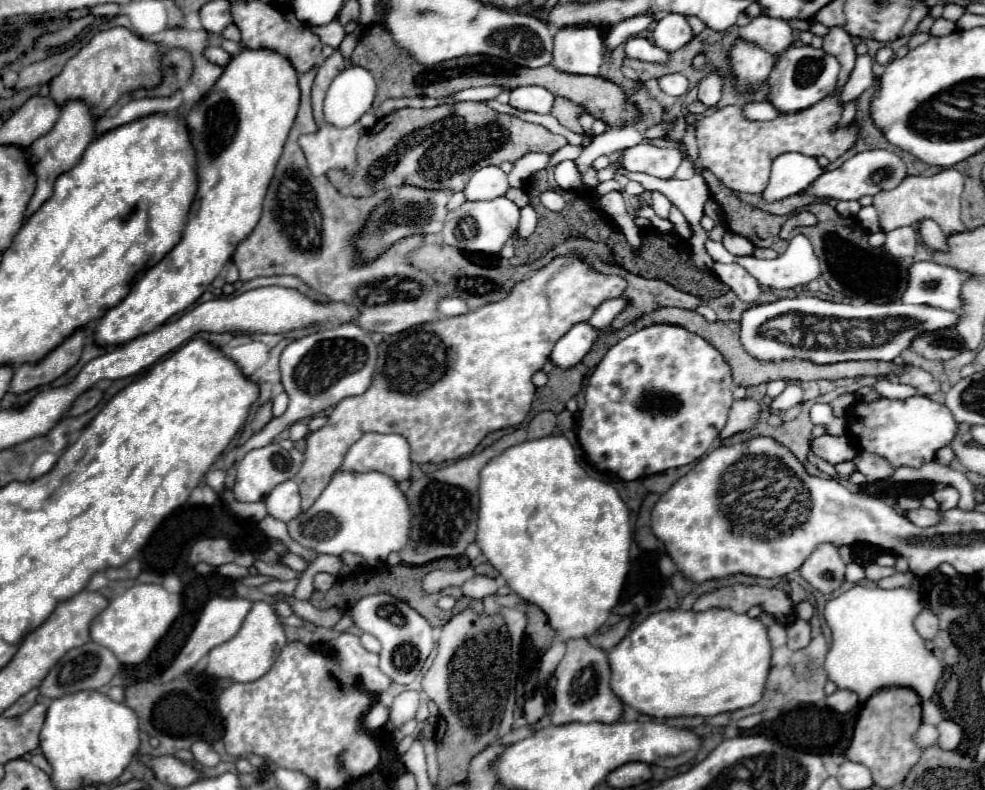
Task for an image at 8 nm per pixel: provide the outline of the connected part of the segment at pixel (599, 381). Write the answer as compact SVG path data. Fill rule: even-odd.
M658 323L618 341L596 365L586 385L586 407L580 413L578 441L598 471L616 473L622 481L664 473L698 461L718 439L732 407L732 369L724 355L700 335L680 325Z

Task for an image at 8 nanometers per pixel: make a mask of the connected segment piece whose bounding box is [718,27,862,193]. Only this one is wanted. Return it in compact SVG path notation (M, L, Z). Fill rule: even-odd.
M832 27L830 33L824 37L824 51L838 59L840 75L838 75L836 89L828 97L818 101L816 105L802 109L798 113L786 113L786 115L782 113L772 121L748 121L734 107L720 109L720 173L718 173L718 179L730 191L762 193L768 185L772 161L786 151L796 151L796 153L810 155L810 157L824 155L830 161L836 161L848 149L856 147L860 133L862 133L860 121L840 125L840 117L842 117L840 93L854 69L856 47L852 43L852 37L842 27Z

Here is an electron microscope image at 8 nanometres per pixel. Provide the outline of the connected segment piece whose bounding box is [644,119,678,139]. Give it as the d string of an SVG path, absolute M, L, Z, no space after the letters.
M672 119L672 121L668 121L668 123L660 123L660 125L656 125L656 127L648 129L648 131L644 131L644 135L646 135L648 139L652 139L652 137L664 137L664 135L668 135L670 129L674 129L676 121L678 121L678 119Z

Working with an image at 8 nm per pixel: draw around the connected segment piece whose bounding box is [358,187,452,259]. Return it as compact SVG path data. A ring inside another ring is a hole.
M418 187L394 189L394 197L380 203L374 209L362 237L358 239L358 249L364 253L364 257L372 259L372 257L380 255L382 251L386 251L388 245L396 243L398 239L402 239L410 233L438 233L440 225L444 225L448 195L452 195L452 193L448 193L448 191L420 191Z

